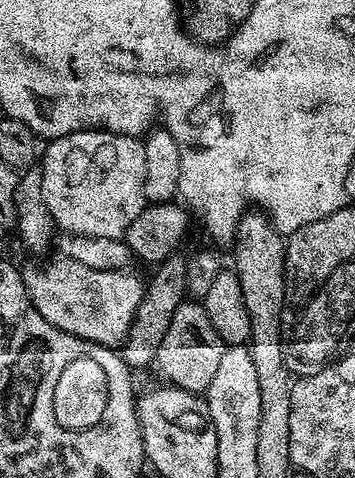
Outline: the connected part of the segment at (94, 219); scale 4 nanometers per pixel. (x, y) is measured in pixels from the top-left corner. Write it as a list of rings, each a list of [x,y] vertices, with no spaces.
[[[78,130],[72,134],[66,134],[60,138],[52,138],[46,143],[41,154],[41,192],[45,192],[45,204],[49,204],[49,212],[55,218],[55,225],[60,231],[69,234],[80,234],[86,238],[117,238],[122,239],[126,235],[129,224],[137,216],[141,216],[144,206],[148,205],[147,197],[143,191],[145,184],[145,148],[138,137],[130,134],[114,134],[108,130]]]

